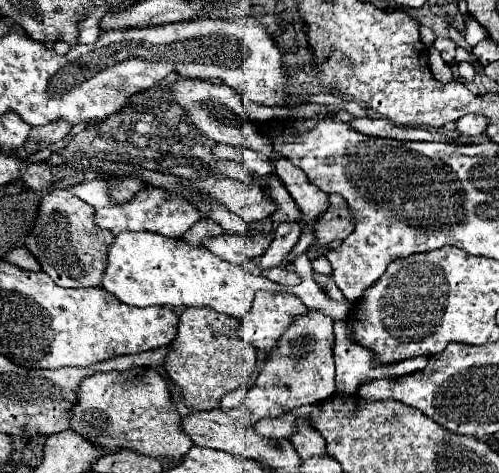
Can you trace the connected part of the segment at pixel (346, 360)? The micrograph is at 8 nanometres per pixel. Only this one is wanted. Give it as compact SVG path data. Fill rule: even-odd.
M345 320L335 322L335 396L339 398L349 398L353 392L359 388L363 380L371 380L375 376L405 376L413 374L417 370L423 370L427 366L427 358L405 358L403 362L391 362L391 366L375 366L371 350L365 350L365 346L357 346L357 342L351 342L351 330L347 330Z

